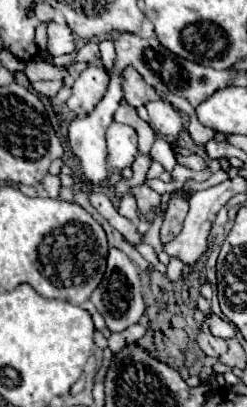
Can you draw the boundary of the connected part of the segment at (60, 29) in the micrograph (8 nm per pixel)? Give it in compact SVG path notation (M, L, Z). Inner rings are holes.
M50 22L48 24L48 52L54 56L74 52L74 34L64 22Z

